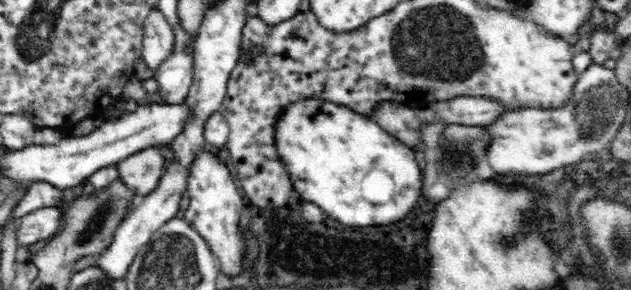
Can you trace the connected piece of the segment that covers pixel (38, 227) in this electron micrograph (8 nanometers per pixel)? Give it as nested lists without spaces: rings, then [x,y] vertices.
[[[59,207],[39,208],[20,218],[17,227],[18,246],[34,244],[39,240],[50,240],[62,224],[62,211]]]

